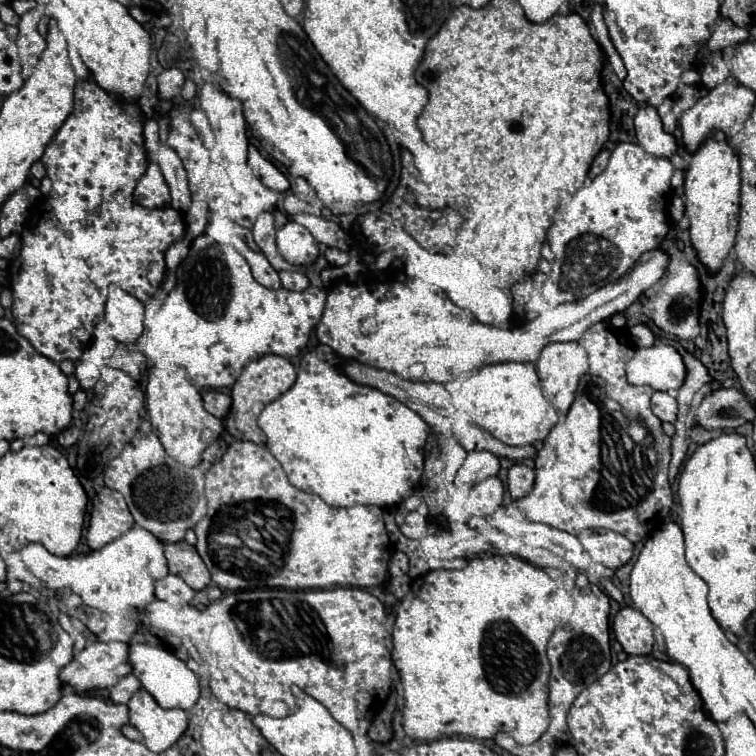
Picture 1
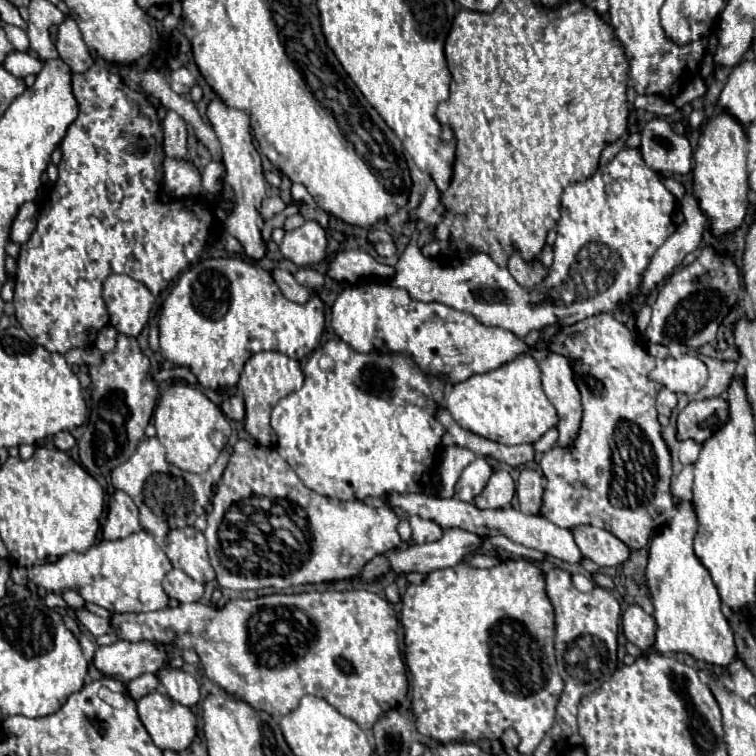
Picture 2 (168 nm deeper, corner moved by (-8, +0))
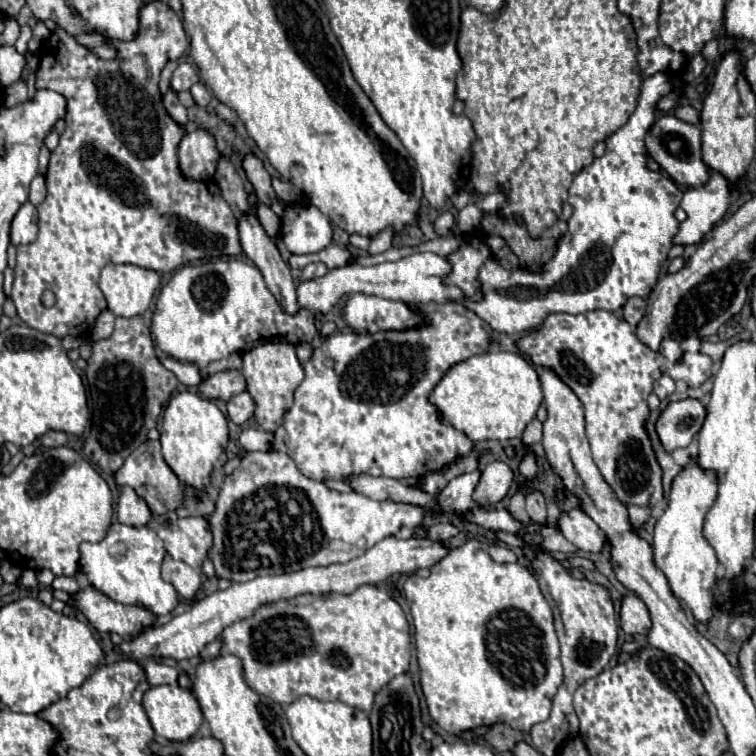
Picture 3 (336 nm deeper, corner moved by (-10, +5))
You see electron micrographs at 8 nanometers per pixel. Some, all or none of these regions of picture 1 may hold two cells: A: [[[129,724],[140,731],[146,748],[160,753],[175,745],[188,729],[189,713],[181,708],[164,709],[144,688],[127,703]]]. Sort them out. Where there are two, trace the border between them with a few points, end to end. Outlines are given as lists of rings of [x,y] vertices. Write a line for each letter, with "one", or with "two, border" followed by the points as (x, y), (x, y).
A: one

